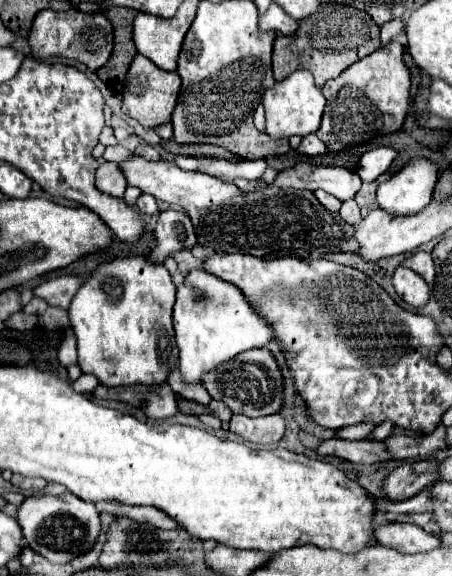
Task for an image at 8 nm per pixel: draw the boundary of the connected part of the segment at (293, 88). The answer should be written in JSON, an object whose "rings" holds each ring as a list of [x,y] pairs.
{"rings":[[[295,70],[285,80],[275,82],[263,94],[263,106],[265,106],[265,118],[267,118],[265,132],[269,136],[275,136],[275,138],[289,138],[293,134],[307,136],[307,134],[317,132],[317,128],[321,124],[321,114],[325,108],[325,96],[315,86],[309,70]]]}

